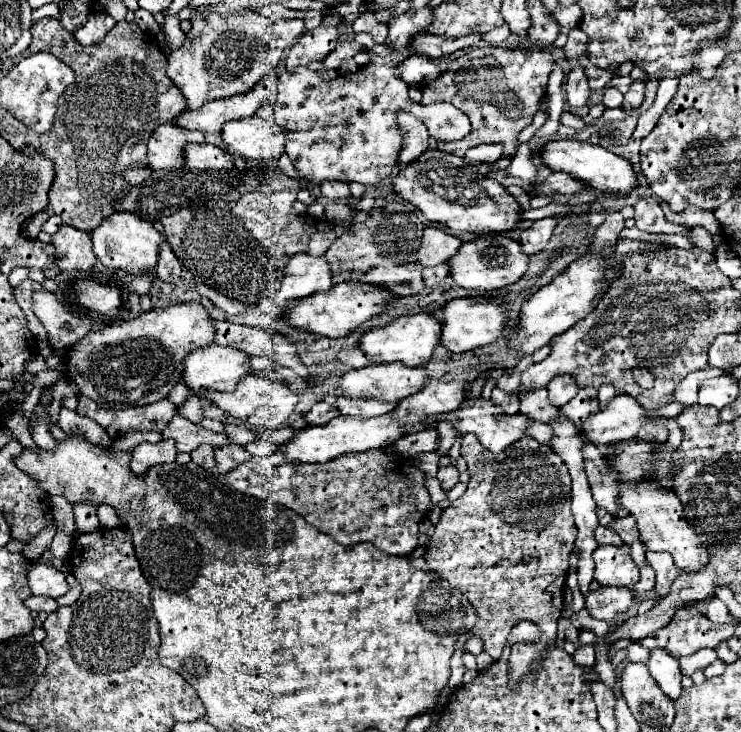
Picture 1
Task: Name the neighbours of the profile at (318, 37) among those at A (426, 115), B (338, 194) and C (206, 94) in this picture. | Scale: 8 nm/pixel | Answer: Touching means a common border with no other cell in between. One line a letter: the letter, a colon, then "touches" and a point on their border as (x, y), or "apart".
A: touches (296, 69)
B: apart
C: touches (292, 45)

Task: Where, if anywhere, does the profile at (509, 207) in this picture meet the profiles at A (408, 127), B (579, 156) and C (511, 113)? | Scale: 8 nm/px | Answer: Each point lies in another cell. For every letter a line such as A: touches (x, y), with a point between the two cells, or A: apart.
A: touches (413, 160)
B: apart
C: touches (450, 153)

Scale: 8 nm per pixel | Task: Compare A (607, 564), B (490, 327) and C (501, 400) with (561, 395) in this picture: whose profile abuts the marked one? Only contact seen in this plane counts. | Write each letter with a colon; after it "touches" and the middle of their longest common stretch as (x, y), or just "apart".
A: apart
B: apart
C: apart

